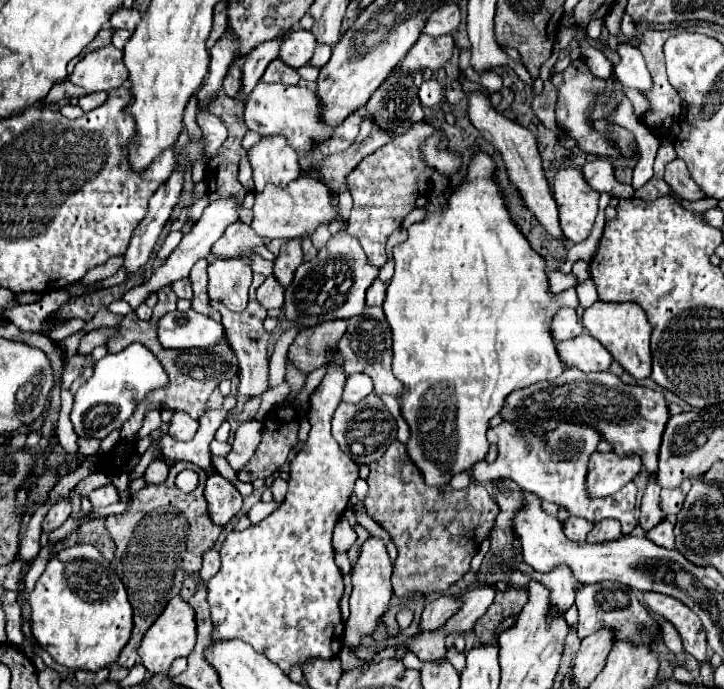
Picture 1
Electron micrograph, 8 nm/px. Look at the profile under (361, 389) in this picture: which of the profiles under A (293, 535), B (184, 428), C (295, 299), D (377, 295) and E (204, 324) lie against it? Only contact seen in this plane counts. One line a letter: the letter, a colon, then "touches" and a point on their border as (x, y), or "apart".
A: touches (343, 388)
B: apart
C: apart
D: apart
E: apart

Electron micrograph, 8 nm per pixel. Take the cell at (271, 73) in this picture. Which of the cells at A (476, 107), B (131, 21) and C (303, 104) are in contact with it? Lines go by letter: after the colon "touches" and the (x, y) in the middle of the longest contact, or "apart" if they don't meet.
A: apart
B: apart
C: touches (278, 82)

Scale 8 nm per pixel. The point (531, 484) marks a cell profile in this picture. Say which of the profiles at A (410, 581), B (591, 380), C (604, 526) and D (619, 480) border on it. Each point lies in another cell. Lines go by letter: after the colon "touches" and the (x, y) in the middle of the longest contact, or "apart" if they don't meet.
A: touches (478, 482)
B: touches (554, 430)
C: touches (614, 519)
D: touches (585, 485)

